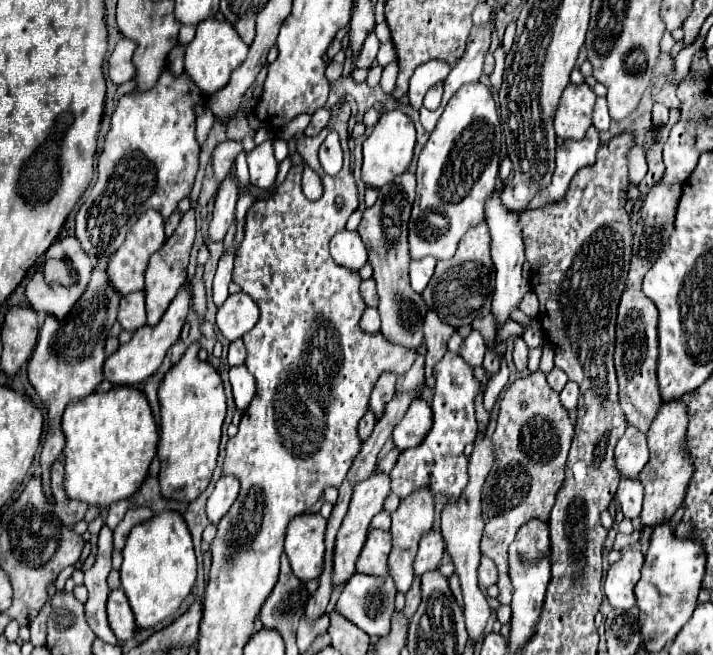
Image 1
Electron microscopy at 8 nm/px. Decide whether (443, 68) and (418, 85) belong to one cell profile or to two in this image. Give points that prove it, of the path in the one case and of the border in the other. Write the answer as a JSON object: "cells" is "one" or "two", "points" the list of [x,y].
{"cells":"one","points":[[429,71]]}

